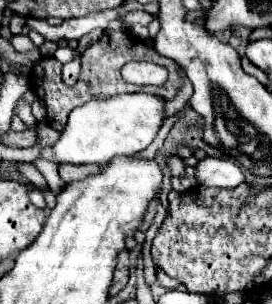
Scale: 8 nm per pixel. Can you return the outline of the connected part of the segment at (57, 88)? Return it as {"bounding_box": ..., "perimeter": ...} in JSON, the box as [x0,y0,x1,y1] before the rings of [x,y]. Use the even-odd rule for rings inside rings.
{"bounding_box":[29,30,182,130],"perimeter":[[[106,30],[98,42],[94,42],[92,46],[88,46],[84,50],[84,54],[80,56],[82,78],[74,86],[64,86],[61,76],[63,64],[60,62],[58,66],[59,82],[57,82],[57,61],[54,57],[43,57],[36,63],[29,78],[30,87],[36,92],[36,96],[40,96],[40,100],[44,102],[44,106],[48,110],[48,124],[54,130],[62,130],[66,126],[68,114],[76,106],[82,106],[84,102],[88,102],[92,98],[108,98],[108,96],[122,94],[122,92],[148,92],[148,94],[158,94],[166,100],[172,100],[178,94],[180,86],[182,86],[182,78],[180,78],[176,62],[172,62],[170,58],[160,56],[156,50],[148,50],[140,40],[136,40],[134,36],[128,36],[124,32]],[[130,60],[148,60],[148,62],[164,66],[168,70],[168,80],[162,86],[134,86],[134,84],[124,82],[122,76],[120,76],[120,68]]]}

